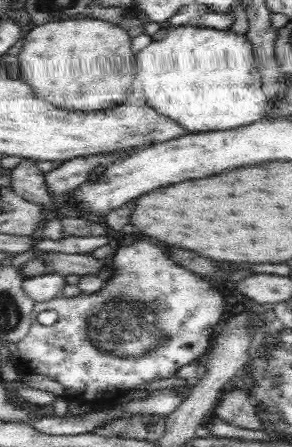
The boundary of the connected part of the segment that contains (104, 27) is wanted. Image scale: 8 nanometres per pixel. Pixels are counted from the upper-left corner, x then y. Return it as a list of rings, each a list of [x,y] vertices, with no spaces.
[[[86,16],[48,22],[33,26],[21,38],[21,50],[17,54],[18,78],[28,83],[35,94],[58,109],[92,111],[111,109],[131,94],[136,94],[134,54],[131,52],[131,37],[119,25]]]

